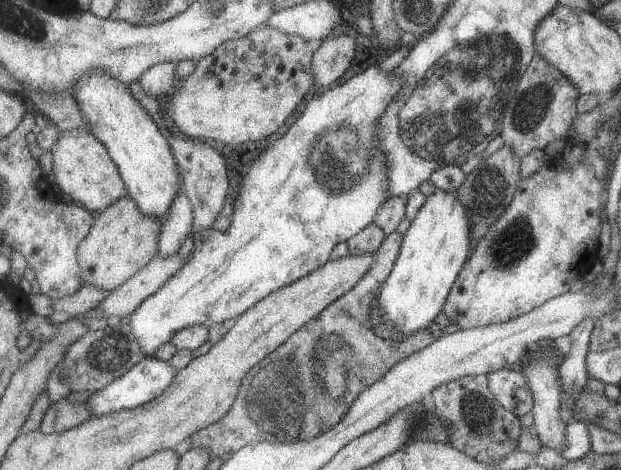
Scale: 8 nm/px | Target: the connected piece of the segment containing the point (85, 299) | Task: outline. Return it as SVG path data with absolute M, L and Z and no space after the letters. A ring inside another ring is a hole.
M87 284L78 289L72 296L52 300L54 311L63 311L71 316L81 316L90 309L95 308L98 303L109 293L107 290L99 289L94 285Z

